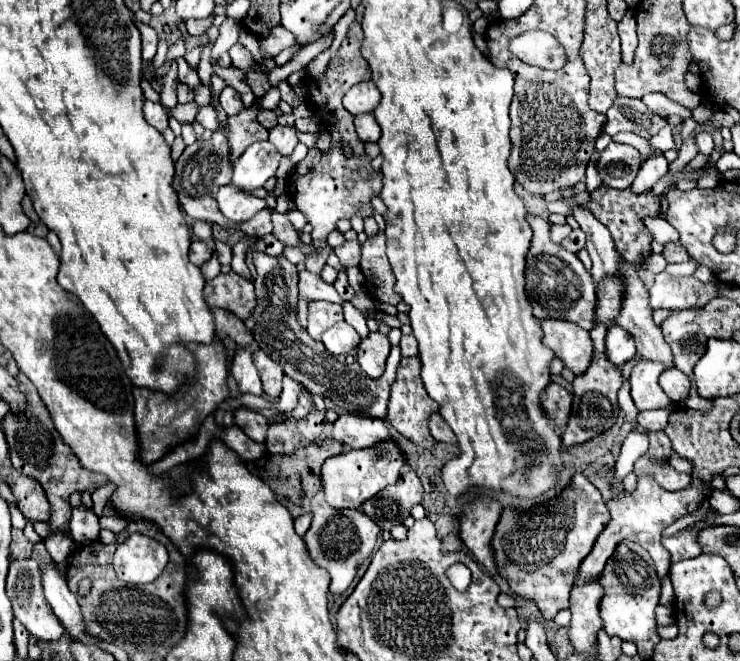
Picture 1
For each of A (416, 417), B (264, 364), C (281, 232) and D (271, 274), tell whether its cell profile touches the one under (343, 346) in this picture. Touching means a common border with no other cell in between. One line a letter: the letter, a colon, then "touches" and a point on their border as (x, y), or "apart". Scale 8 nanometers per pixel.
A: apart
B: apart
C: apart
D: touches (325, 348)

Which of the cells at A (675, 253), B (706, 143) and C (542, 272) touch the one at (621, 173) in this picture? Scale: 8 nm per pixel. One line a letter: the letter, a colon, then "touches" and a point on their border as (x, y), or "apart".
A: apart
B: apart
C: apart

